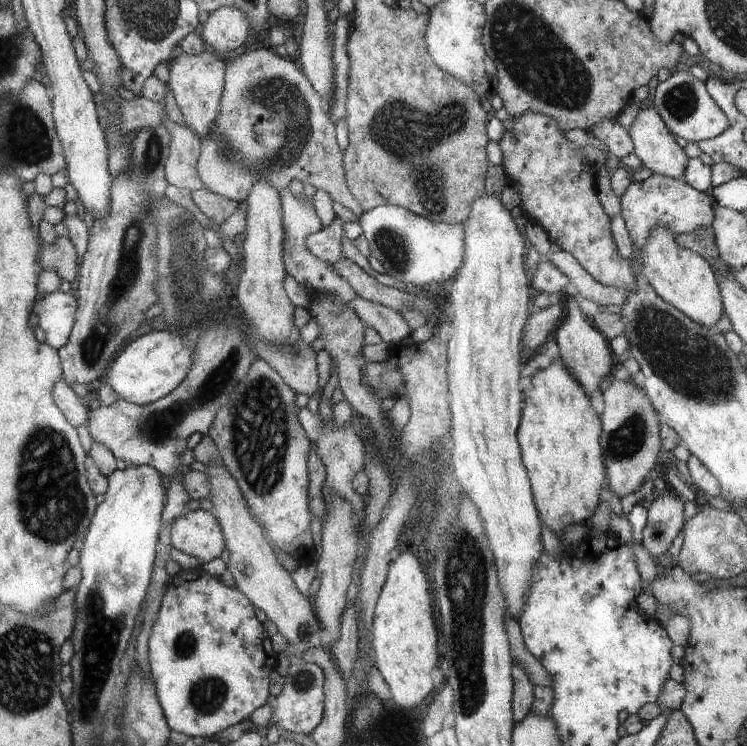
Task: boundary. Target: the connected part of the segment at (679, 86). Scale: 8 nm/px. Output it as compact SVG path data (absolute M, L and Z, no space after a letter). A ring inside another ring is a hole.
M680 67L665 82L660 82L654 91L652 105L666 127L674 136L689 142L701 142L720 136L728 128L724 112L712 101L705 82L698 80L691 69Z

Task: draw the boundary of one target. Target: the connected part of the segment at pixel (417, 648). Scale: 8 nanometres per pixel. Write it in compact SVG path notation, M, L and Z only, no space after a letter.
M410 552L400 553L396 561L389 566L386 582L380 591L374 612L371 628L371 646L373 649L373 664L384 677L392 693L396 706L406 710L418 708L426 696L432 692L432 670L438 664L438 638L435 620L432 617L433 608L431 588L428 587L426 576L420 568L420 562Z

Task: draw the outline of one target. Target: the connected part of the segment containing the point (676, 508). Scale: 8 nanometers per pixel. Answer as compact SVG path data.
M664 494L664 496L655 495L652 504L650 504L650 508L648 508L647 521L648 524L646 524L643 530L642 544L644 548L652 556L666 554L672 541L680 534L685 525L684 502L676 494Z

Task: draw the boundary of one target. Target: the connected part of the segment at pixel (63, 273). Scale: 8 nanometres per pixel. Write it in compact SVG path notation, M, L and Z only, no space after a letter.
M58 236L56 242L40 244L40 260L38 264L43 270L52 270L59 278L64 278L70 284L74 284L79 277L76 270L76 252L74 244L68 237Z

